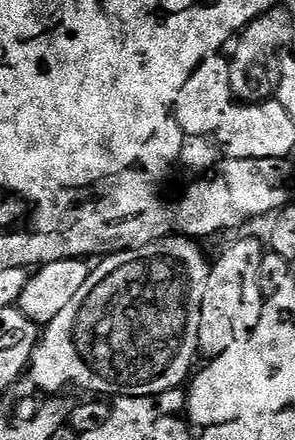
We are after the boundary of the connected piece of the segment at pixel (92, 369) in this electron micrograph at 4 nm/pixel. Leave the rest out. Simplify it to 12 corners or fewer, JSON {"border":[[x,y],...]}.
{"border":[[156,238],[91,267],[29,376],[145,397],[183,387],[212,264]]}

